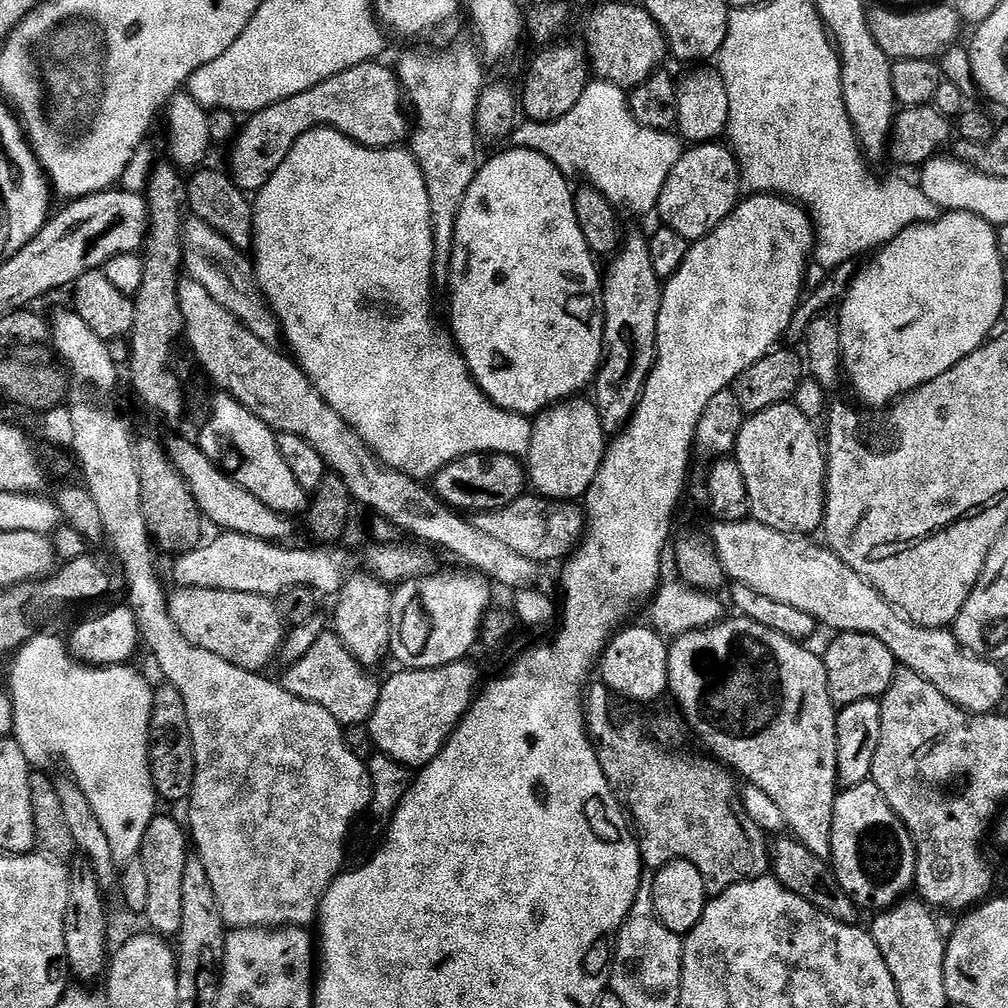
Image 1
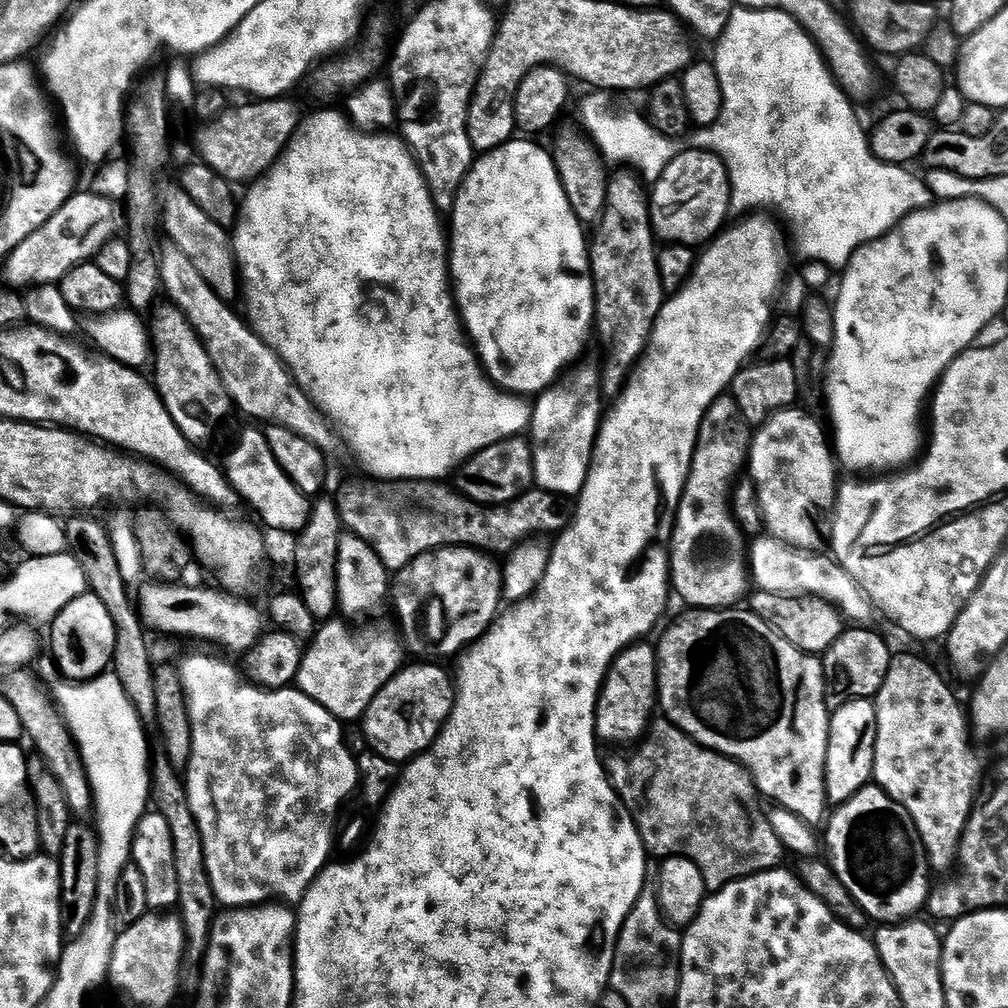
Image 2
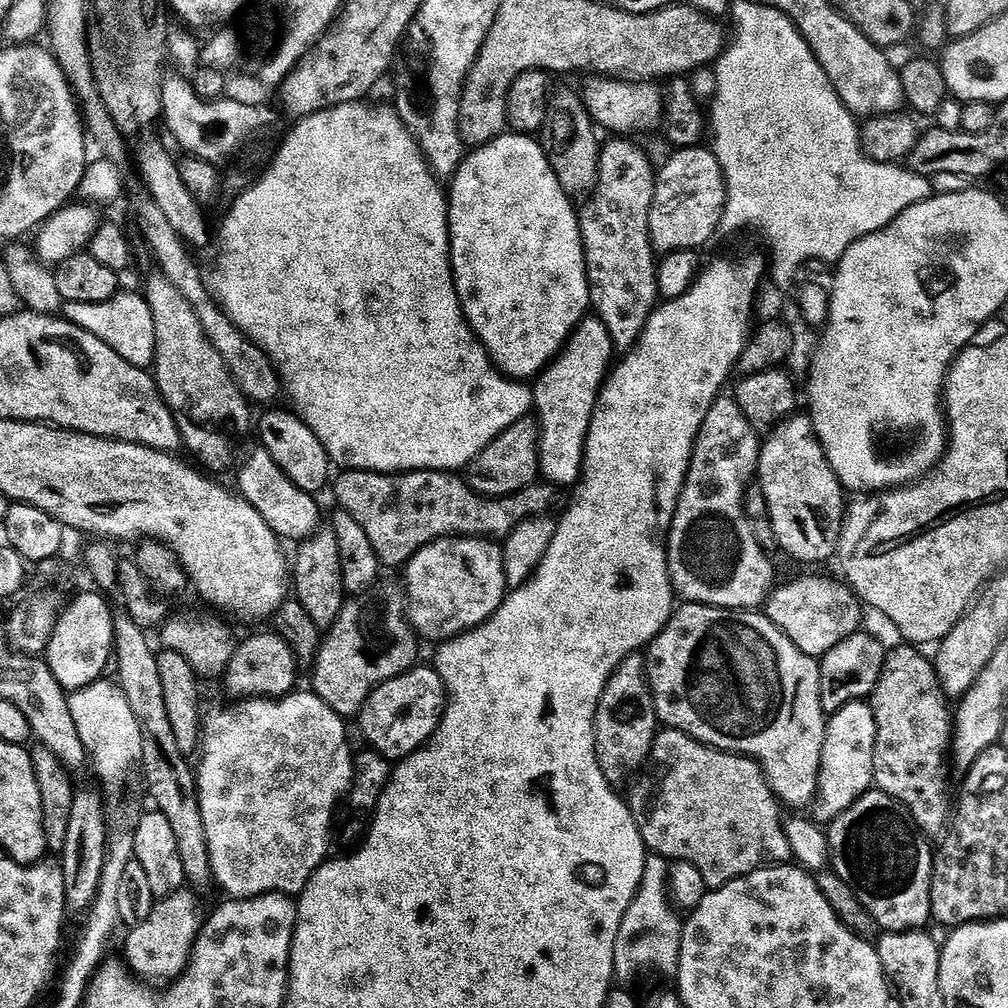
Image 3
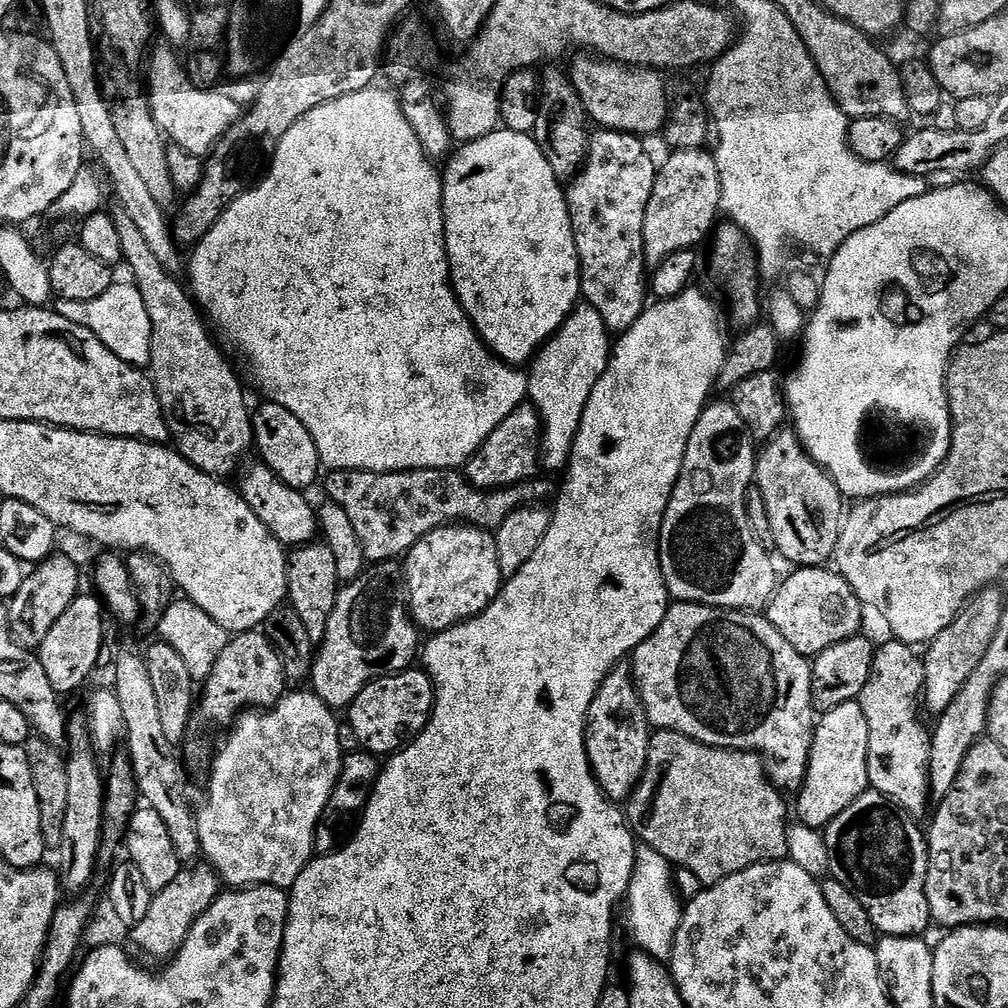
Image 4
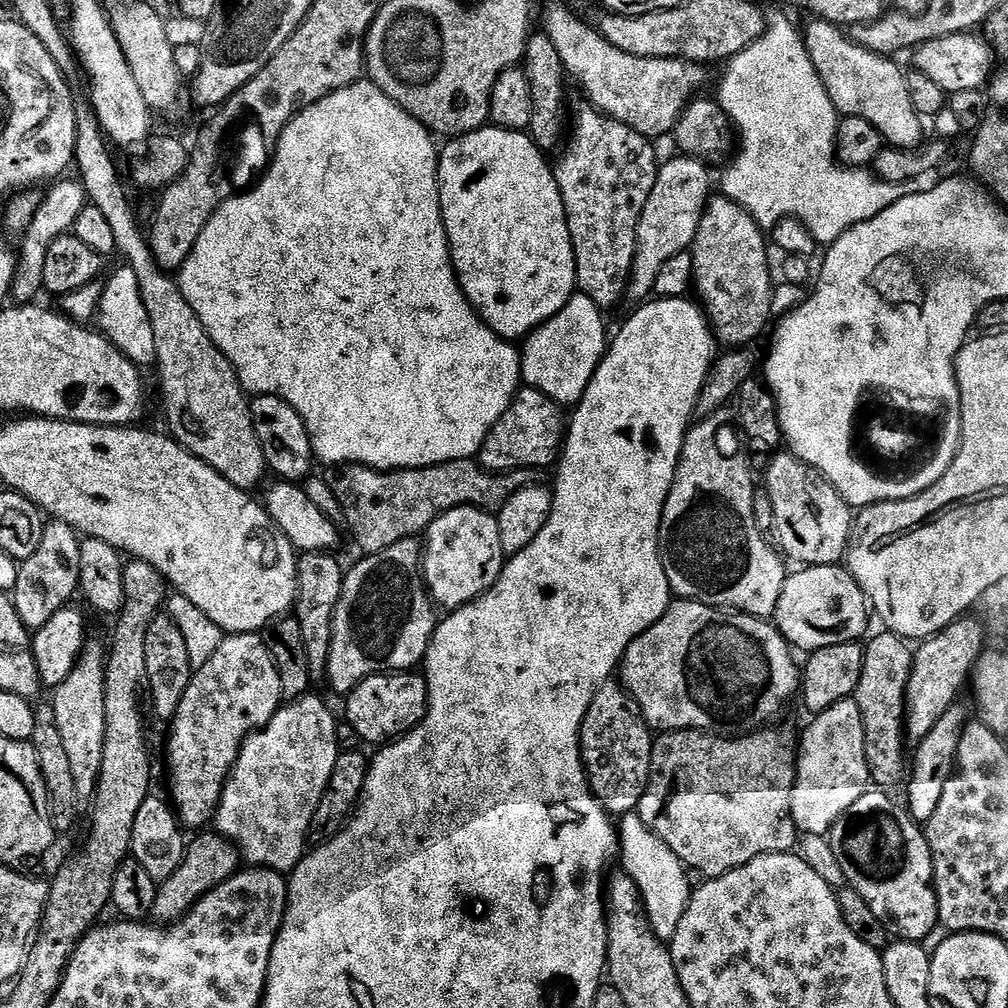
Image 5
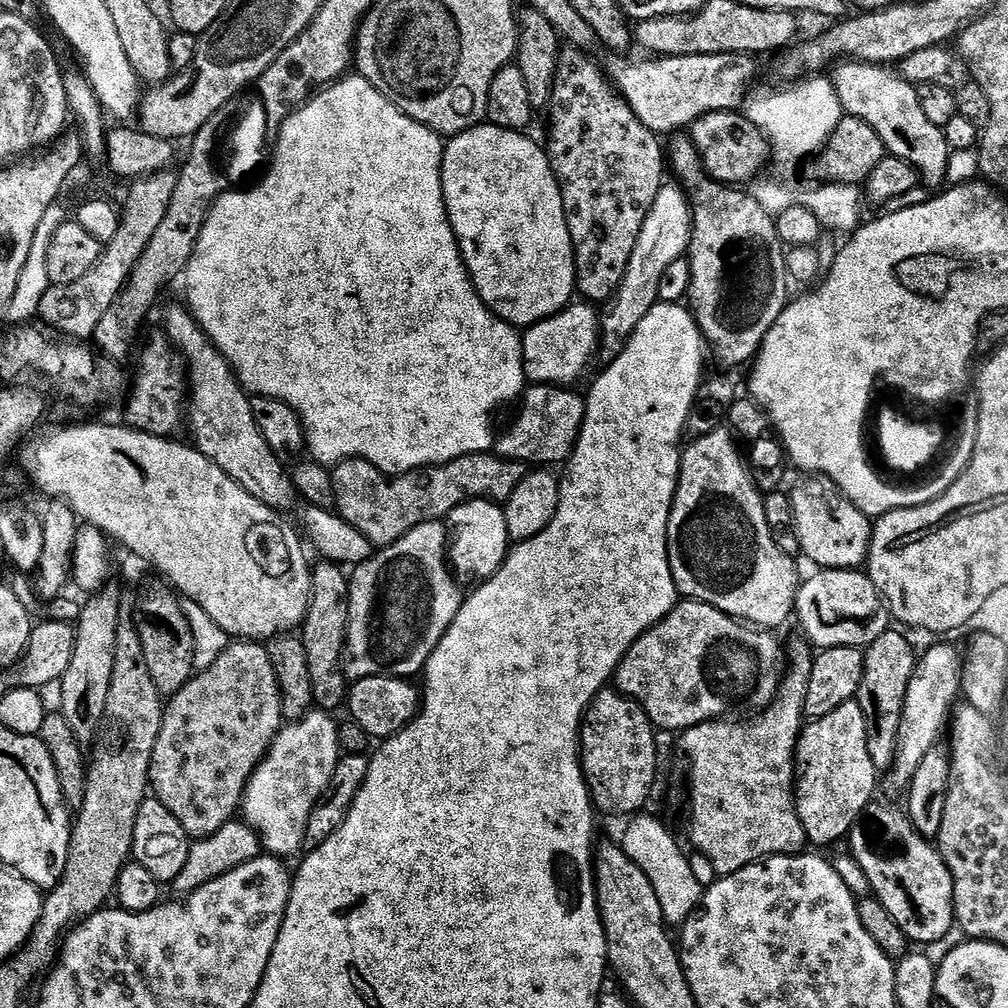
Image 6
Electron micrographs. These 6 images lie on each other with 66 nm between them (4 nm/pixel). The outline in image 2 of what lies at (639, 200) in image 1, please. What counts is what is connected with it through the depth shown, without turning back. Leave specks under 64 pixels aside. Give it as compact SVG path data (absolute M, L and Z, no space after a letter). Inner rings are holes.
M603 90L593 91L592 96L584 100L580 108L580 116L584 119L584 128L592 135L591 143L605 161L613 160L616 164L629 164L644 182L654 182L674 162L674 158L682 148L673 137L659 132L653 124L649 124L643 115L636 112L623 112L618 105L612 104L613 97Z

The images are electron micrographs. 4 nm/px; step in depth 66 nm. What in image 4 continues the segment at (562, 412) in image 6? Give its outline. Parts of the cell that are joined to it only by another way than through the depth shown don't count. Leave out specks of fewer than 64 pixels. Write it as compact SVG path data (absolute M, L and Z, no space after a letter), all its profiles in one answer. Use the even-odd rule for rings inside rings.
M530 402L520 404L468 461L468 480L478 488L491 490L533 479L540 468L541 435L542 421L535 406Z

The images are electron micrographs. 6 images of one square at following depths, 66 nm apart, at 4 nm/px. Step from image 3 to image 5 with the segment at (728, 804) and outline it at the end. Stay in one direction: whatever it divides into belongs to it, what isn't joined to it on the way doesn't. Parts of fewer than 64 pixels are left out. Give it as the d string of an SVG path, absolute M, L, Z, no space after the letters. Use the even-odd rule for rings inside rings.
M757 730L747 734L737 735L740 744L720 744L720 752L684 752L688 748L688 736L679 736L672 732L672 752L668 752L668 732L661 732L655 737L652 746L652 775L656 778L670 778L673 782L671 787L671 800L668 800L668 808L664 808L664 816L660 816L660 833L666 845L674 850L686 869L696 869L701 872L704 878L721 876L735 868L746 866L754 858L766 854L778 854L779 852L792 852L798 844L798 829L792 817L792 786L793 777L784 769L784 760L780 757L780 736L772 730Z

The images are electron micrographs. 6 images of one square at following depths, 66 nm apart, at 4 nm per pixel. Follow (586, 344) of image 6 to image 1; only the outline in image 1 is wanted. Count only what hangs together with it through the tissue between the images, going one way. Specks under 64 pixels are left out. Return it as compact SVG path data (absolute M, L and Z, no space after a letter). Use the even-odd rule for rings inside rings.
M578 396L552 405L533 421L526 471L531 487L548 499L578 500L587 495L604 461L608 434L601 424L595 403L584 398Z

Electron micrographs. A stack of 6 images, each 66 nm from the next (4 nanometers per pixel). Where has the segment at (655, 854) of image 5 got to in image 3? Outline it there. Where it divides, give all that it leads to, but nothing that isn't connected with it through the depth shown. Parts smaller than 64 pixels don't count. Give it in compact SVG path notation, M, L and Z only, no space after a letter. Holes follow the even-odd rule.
M655 854L649 855L644 861L643 878L640 883L636 896L632 899L630 906L623 915L622 922L619 926L619 932L616 935L614 948L614 978L626 983L623 985L630 986L634 980L648 973L658 974L668 978L675 979L677 968L680 965L681 954L681 930L683 921L679 915L675 914L667 897L666 879L668 877L669 863L663 857Z

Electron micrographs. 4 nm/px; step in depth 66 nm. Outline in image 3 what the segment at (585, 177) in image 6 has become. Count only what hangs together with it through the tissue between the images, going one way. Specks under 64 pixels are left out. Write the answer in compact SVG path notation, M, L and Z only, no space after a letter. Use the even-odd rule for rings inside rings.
M605 143L600 149L600 169L596 190L587 201L588 213L580 216L580 237L584 243L584 265L588 275L588 298L594 316L605 324L617 353L627 353L636 345L646 322L658 307L656 281L657 253L650 238L650 210L654 202L657 173L647 156L638 148Z

